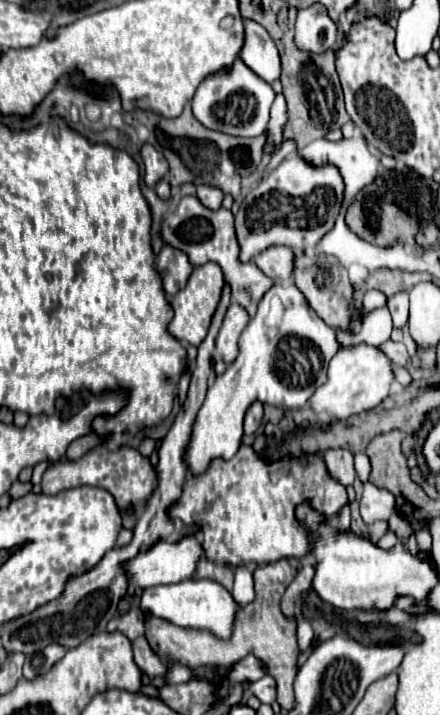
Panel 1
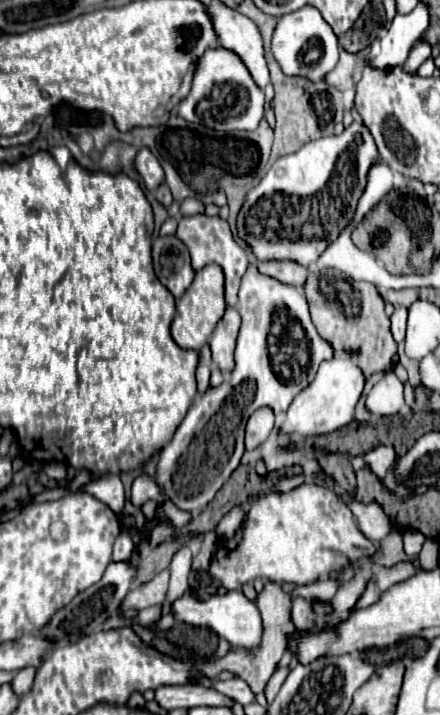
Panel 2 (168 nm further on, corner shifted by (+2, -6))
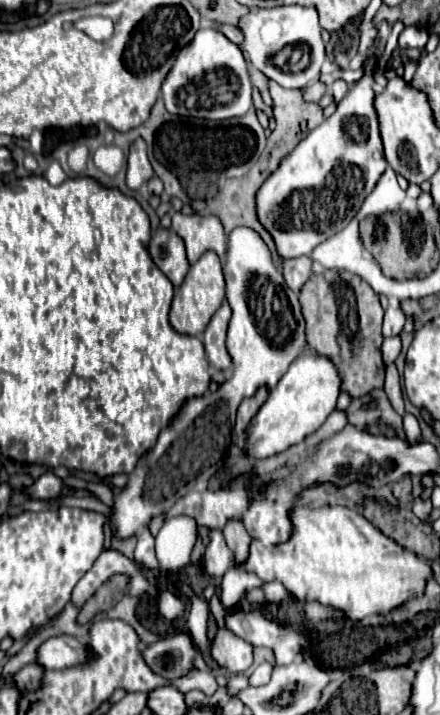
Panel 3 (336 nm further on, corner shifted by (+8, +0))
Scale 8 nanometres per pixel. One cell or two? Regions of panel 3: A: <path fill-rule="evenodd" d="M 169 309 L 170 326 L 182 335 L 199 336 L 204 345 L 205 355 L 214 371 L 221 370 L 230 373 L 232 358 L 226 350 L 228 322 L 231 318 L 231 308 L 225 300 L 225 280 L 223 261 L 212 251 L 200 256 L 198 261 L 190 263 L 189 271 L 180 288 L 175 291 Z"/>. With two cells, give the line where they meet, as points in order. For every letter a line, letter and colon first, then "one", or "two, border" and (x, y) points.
A: two, border (224, 299), (209, 319), (201, 336)

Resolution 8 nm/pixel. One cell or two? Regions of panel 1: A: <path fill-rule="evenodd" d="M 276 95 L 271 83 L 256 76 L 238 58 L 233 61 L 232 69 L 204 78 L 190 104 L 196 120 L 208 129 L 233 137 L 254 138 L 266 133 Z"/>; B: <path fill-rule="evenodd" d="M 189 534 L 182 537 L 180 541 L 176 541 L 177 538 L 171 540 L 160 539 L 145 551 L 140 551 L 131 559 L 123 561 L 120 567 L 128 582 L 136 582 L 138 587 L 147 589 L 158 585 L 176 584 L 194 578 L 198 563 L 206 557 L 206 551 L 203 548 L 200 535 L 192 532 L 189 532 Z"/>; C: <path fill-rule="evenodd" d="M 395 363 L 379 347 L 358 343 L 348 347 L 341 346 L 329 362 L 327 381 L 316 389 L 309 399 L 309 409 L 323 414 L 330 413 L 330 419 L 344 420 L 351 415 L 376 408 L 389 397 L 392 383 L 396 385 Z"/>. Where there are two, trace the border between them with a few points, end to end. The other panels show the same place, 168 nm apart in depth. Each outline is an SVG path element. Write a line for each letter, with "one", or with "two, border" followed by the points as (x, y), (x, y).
A: one
B: one
C: one

